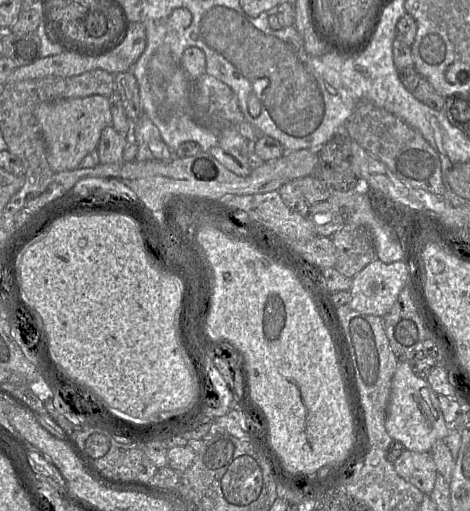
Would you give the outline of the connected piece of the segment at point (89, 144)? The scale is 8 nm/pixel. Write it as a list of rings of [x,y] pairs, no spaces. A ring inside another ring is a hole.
[[[103,95],[44,101],[36,107],[35,116],[43,133],[48,164],[54,173],[82,169],[79,164],[97,148],[102,130],[112,125],[110,100]]]

